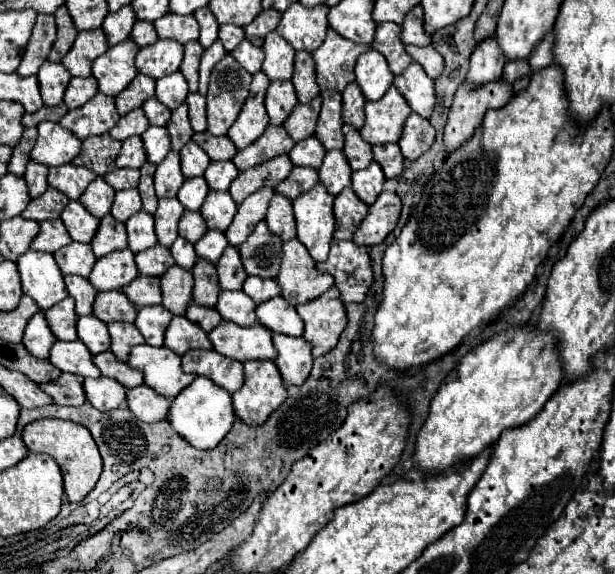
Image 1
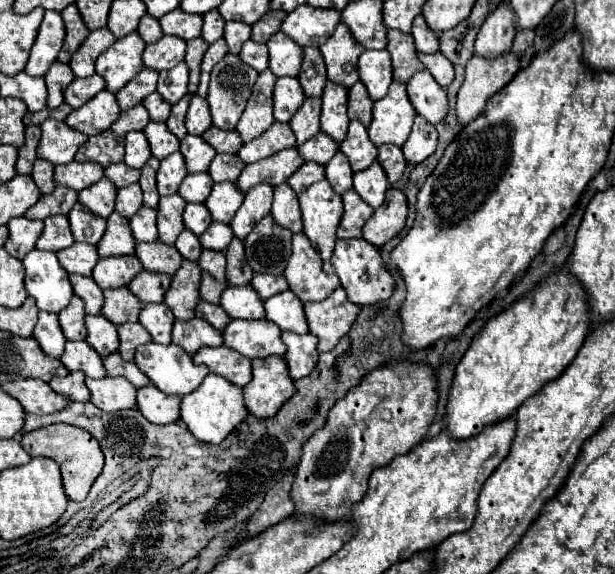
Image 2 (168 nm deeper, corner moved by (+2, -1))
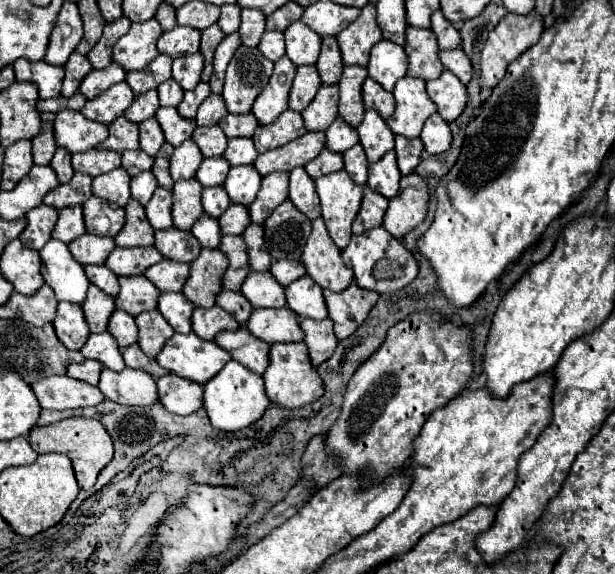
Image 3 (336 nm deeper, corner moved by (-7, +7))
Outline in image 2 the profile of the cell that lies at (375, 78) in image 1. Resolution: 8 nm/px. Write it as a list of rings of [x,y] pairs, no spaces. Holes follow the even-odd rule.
[[[377,49],[365,51],[359,57],[357,71],[359,71],[359,79],[367,87],[369,97],[373,101],[383,99],[387,95],[387,89],[393,79],[391,79],[391,57],[385,49],[383,51],[377,51]]]

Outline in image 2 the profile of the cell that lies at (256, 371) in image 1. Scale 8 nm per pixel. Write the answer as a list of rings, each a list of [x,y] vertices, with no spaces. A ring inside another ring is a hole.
[[[283,357],[253,359],[253,379],[243,387],[245,407],[251,415],[265,419],[279,411],[279,407],[295,393],[293,379],[287,375]]]

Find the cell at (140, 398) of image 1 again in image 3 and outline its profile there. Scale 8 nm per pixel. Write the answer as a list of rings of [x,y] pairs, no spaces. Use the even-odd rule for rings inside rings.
[[[174,373],[158,379],[160,403],[176,415],[192,415],[202,407],[204,387]]]

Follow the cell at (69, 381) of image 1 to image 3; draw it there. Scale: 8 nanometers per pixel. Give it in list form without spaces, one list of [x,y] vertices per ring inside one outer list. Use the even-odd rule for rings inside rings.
[[[84,361],[84,363],[72,363],[68,367],[68,375],[74,377],[74,379],[80,379],[80,381],[86,381],[90,385],[98,385],[98,379],[100,379],[100,373],[102,373],[102,363],[100,361]]]

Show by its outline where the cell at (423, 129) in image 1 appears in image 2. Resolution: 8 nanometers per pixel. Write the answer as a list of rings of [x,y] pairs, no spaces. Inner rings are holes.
[[[417,115],[415,123],[413,123],[413,129],[411,129],[411,135],[401,147],[405,159],[413,165],[421,163],[435,151],[435,145],[437,145],[435,127],[431,123],[427,123],[421,115]]]

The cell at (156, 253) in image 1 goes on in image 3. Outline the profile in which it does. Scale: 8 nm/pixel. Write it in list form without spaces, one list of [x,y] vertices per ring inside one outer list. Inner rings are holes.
[[[178,227],[156,231],[156,249],[174,261],[190,263],[200,255],[200,243],[190,231],[180,231]]]

